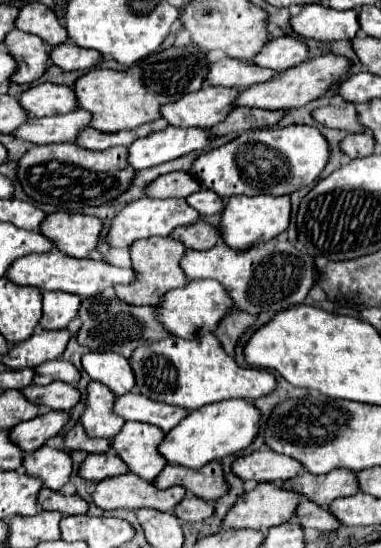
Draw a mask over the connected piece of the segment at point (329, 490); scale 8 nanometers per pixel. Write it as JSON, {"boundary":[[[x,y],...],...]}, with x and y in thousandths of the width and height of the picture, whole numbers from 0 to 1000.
{"boundary":[[[890,854],[848,869],[790,861],[769,876],[748,880],[743,887],[769,898],[795,901],[801,909],[822,912],[837,923],[864,923],[879,909],[927,905],[942,898],[937,865],[916,861],[911,854]]]}

